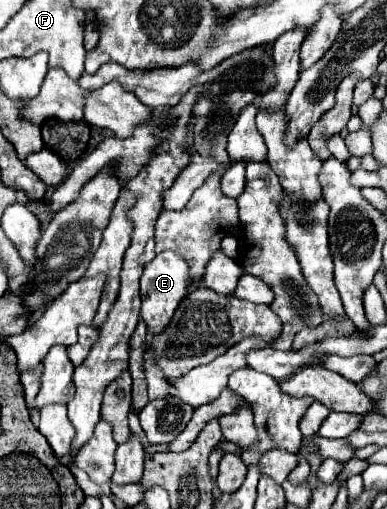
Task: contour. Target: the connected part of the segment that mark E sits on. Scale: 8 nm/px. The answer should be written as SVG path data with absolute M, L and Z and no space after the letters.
M161 252L157 254L145 268L141 276L141 320L147 326L149 334L159 334L167 324L171 322L171 316L175 314L175 308L179 302L189 294L189 264L175 252Z

